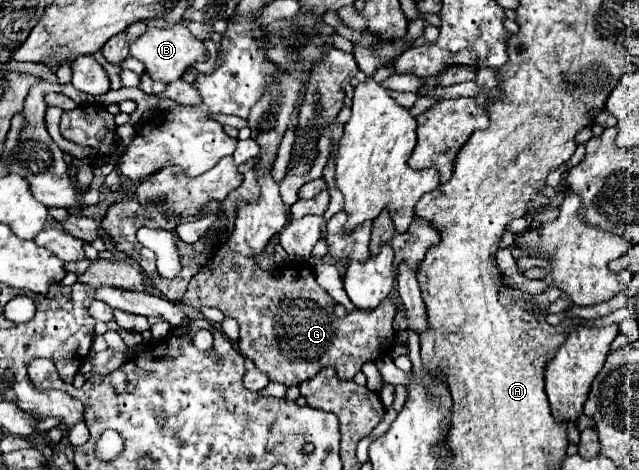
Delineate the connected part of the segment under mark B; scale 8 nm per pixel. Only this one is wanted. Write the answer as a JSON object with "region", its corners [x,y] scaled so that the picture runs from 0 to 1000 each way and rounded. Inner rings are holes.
{"region":[[[285,49],[266,57],[266,62],[238,62],[232,70],[225,70],[219,83],[213,83],[203,96],[207,121],[219,126],[228,138],[228,155],[241,168],[241,172],[254,172],[254,177],[269,177],[285,168],[285,160],[304,143],[310,130],[322,130],[322,100],[316,87],[310,87],[297,62]]]}

